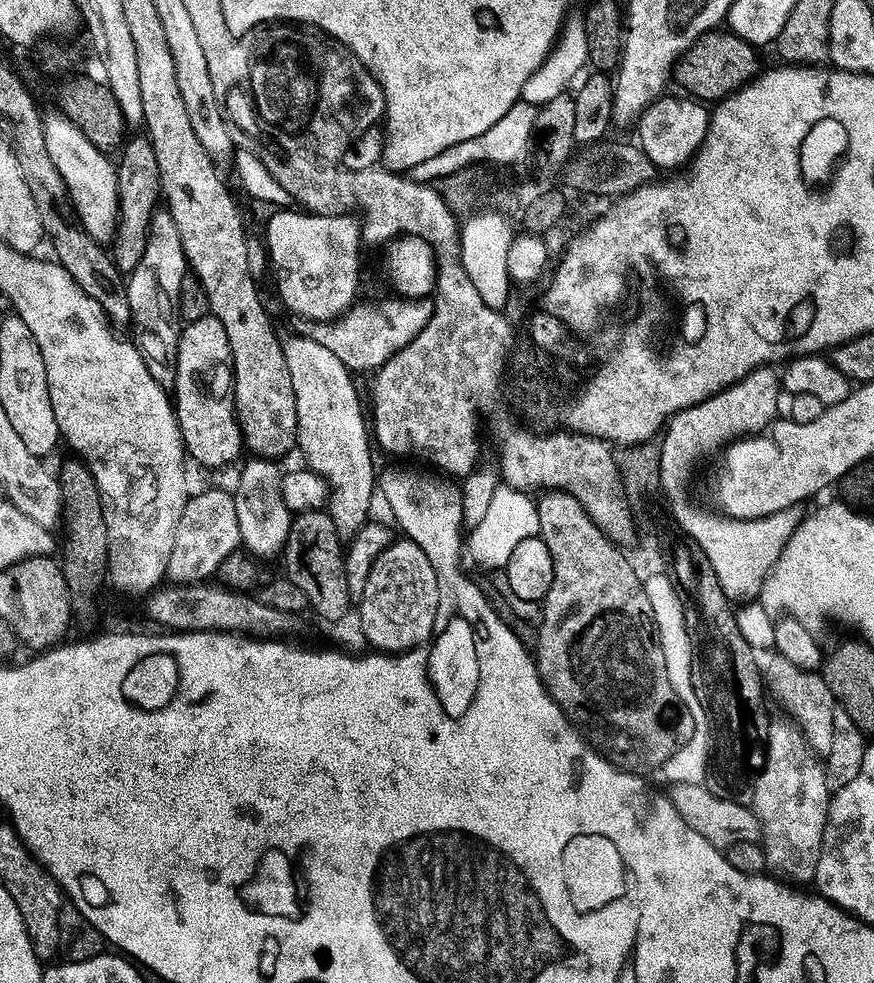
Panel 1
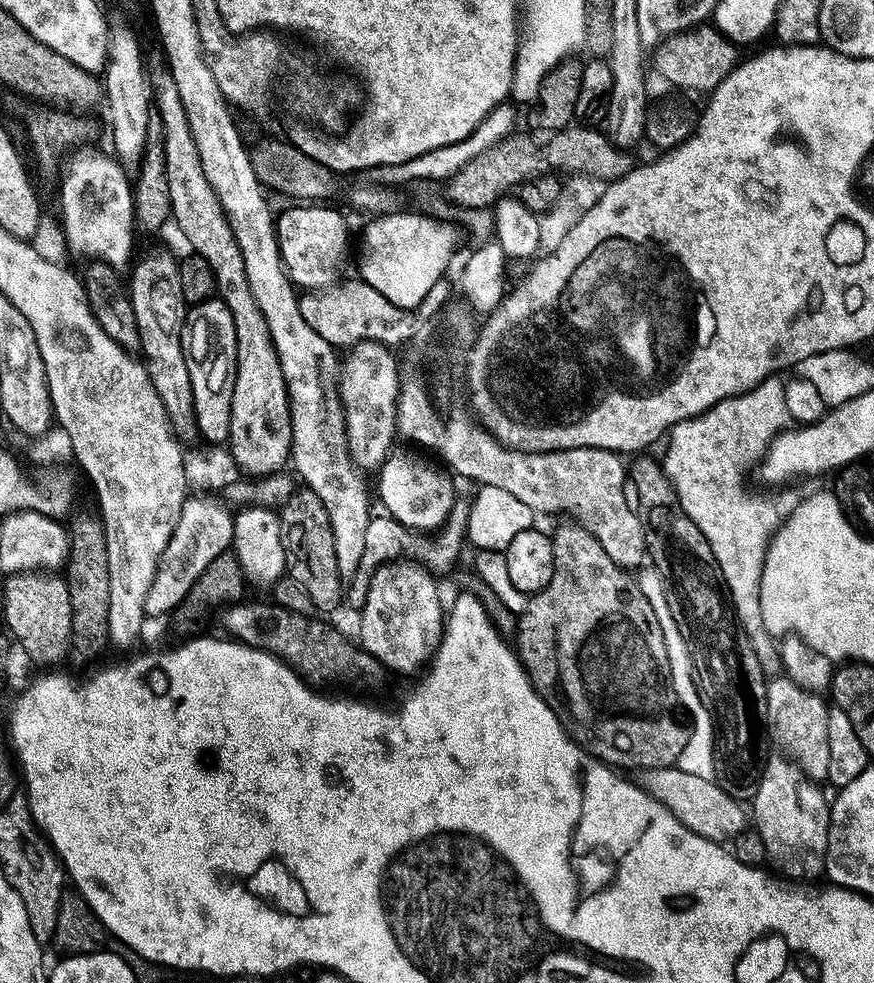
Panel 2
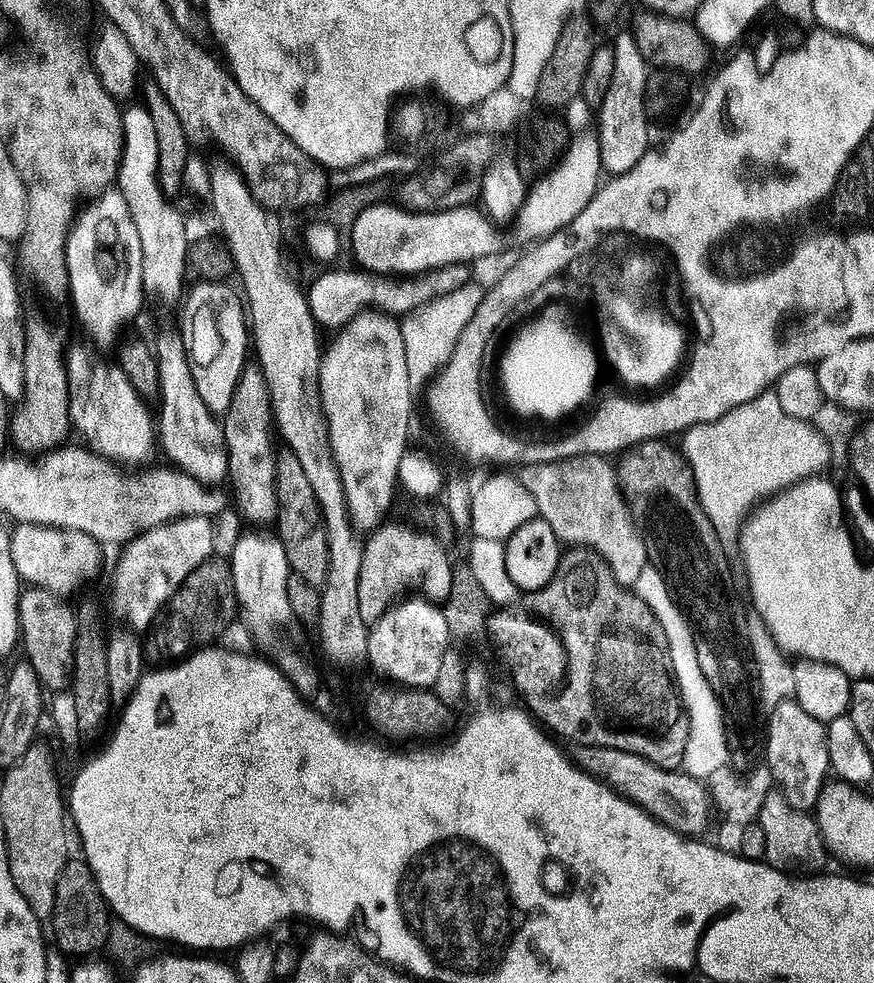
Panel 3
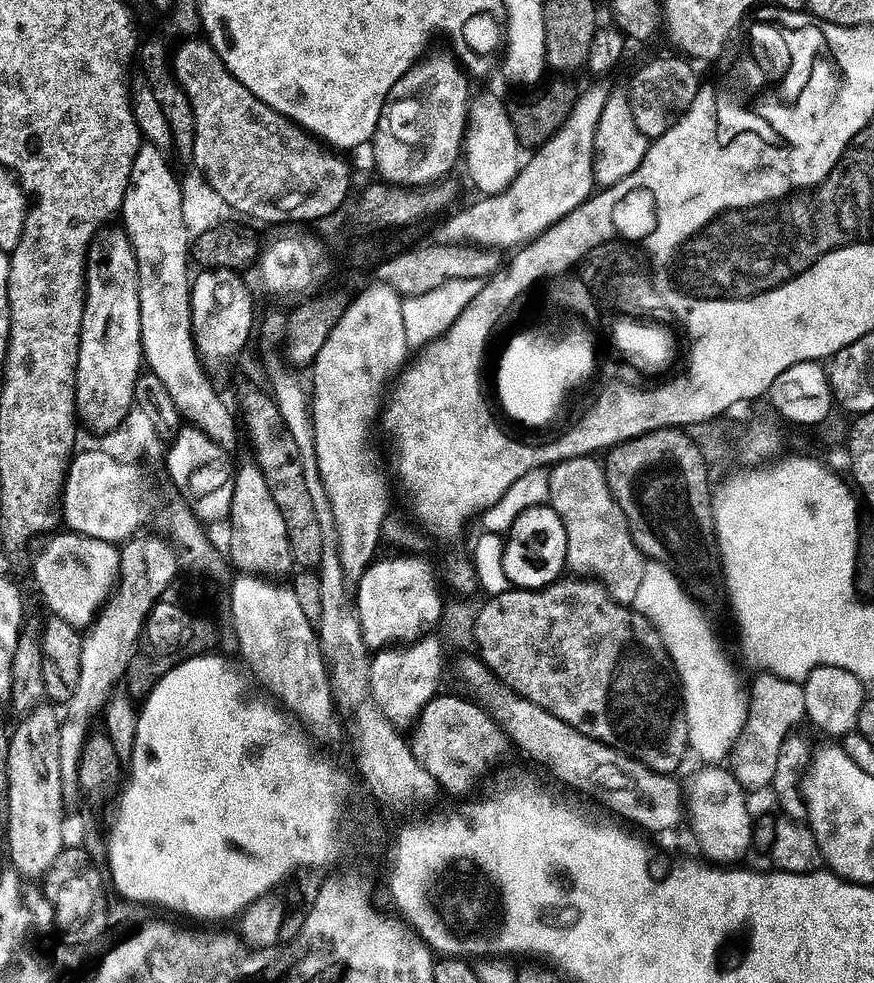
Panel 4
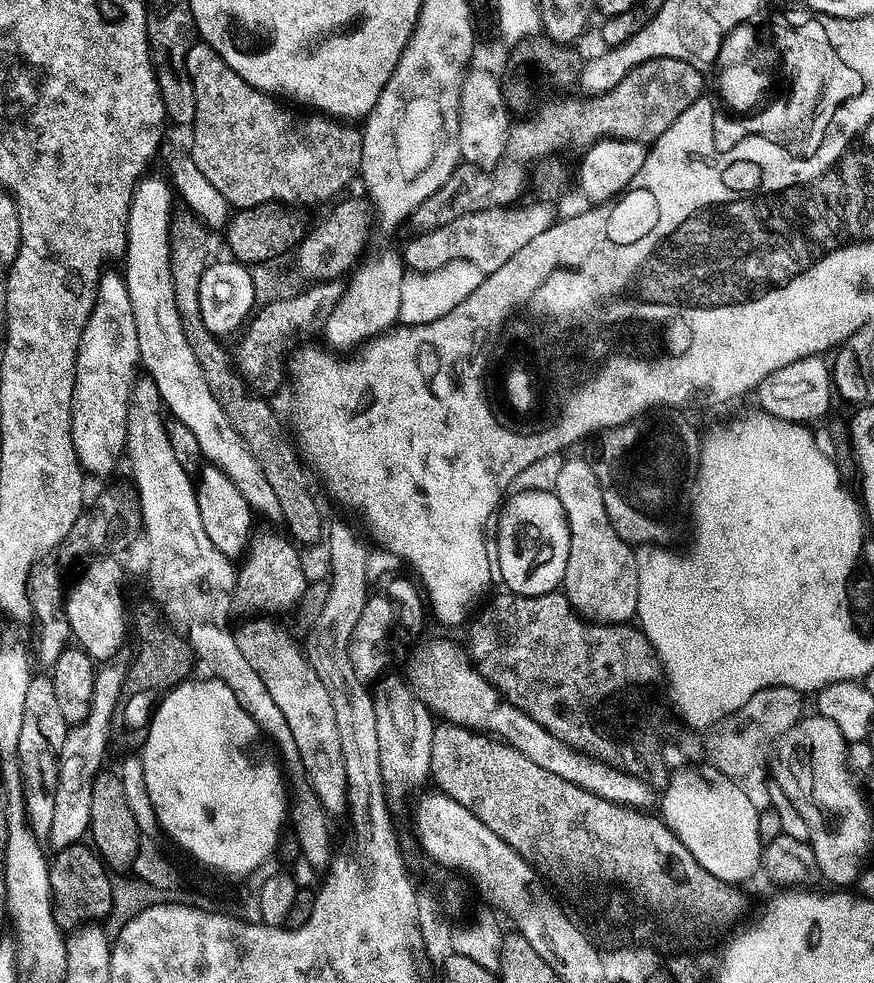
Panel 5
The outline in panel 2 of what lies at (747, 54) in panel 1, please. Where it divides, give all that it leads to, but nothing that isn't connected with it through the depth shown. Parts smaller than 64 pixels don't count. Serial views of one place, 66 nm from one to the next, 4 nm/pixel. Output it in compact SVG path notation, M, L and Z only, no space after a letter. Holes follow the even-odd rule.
M701 26L692 28L688 32L680 32L677 36L670 36L654 49L650 64L656 67L656 72L668 84L681 88L684 92L705 92L711 94L722 82L726 82L729 74L741 63L741 49L732 41L727 40L719 28L715 26Z

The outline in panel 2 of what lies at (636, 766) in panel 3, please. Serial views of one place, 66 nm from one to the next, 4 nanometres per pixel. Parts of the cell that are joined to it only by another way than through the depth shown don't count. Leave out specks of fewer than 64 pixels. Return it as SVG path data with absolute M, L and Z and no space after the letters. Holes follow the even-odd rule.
M649 768L639 773L638 784L662 804L686 830L716 844L735 841L749 827L750 816L745 805L722 790L715 779L706 781L697 775L684 773L680 768Z

